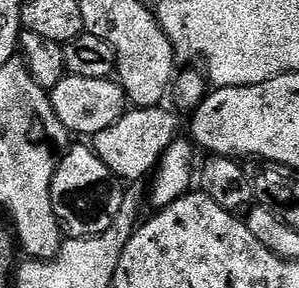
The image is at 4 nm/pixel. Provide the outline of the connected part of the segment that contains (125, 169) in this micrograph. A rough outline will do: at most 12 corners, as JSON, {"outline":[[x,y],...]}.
{"outline":[[132,107],[93,138],[123,182],[147,178],[180,135],[166,107]]}

